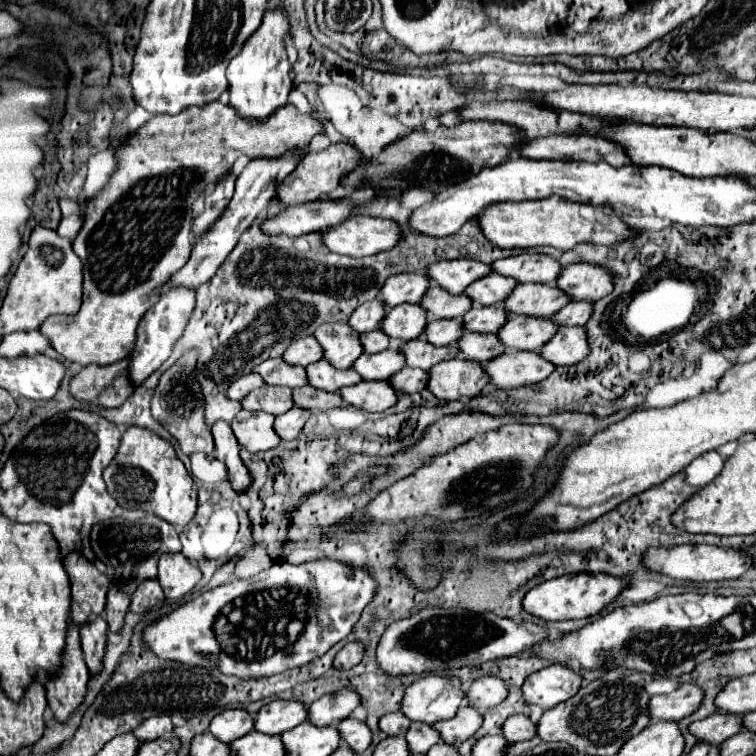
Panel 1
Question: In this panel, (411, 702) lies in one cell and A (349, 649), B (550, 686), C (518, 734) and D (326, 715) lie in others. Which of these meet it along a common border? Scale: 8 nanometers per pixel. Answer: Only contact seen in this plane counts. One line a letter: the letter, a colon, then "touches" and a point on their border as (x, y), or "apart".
A: apart
B: apart
C: apart
D: apart

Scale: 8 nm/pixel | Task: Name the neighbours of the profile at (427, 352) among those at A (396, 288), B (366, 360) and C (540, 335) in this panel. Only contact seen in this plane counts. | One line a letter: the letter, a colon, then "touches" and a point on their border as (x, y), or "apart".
A: apart
B: touches (402, 355)
C: apart

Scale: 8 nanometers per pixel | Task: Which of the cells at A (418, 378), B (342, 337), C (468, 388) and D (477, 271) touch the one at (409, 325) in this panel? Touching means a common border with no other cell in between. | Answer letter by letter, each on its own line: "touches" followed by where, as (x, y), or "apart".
A: apart
B: apart
C: apart
D: apart

